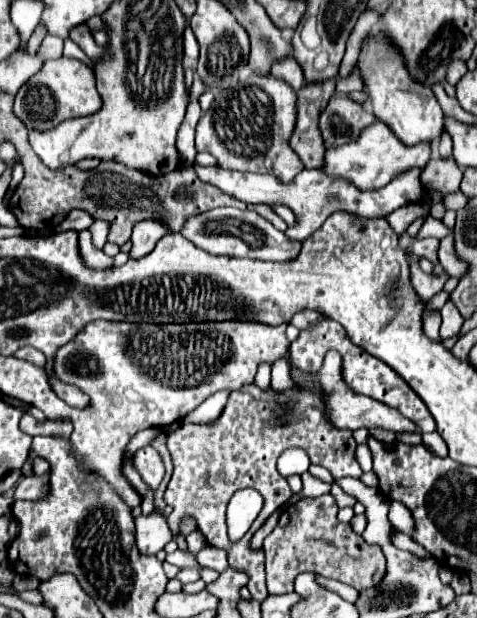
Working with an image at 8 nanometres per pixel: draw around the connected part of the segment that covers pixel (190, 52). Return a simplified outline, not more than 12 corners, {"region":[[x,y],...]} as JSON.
{"region":[[189,22],[183,34],[185,55],[199,56],[199,44]]}

